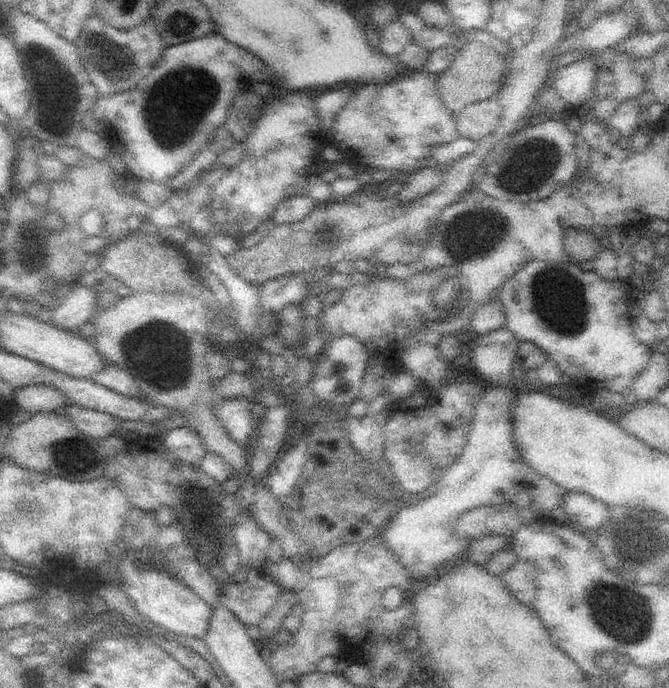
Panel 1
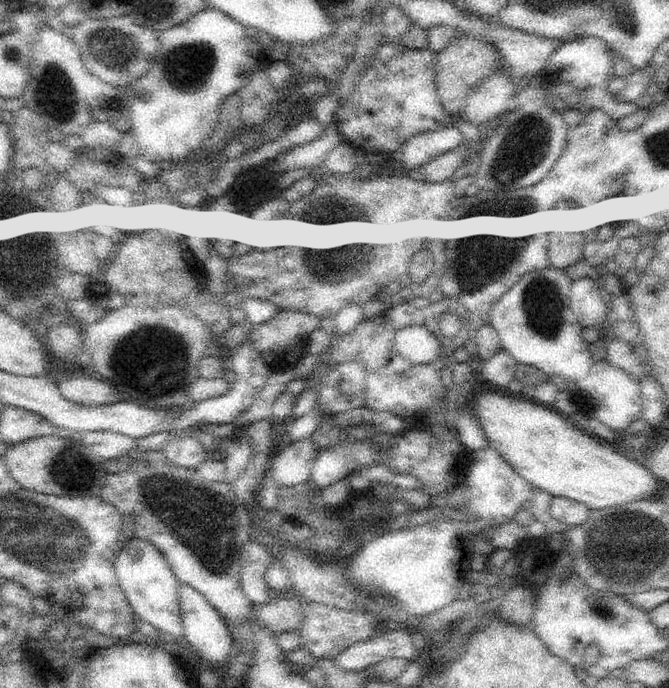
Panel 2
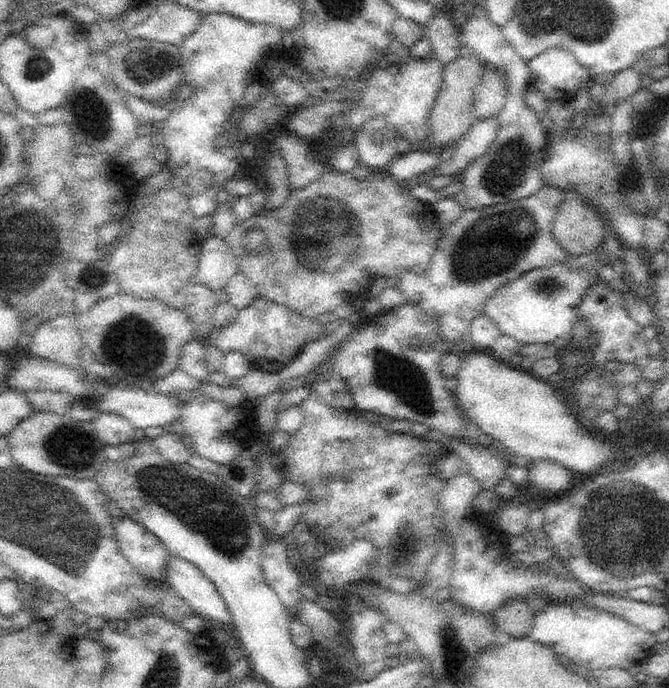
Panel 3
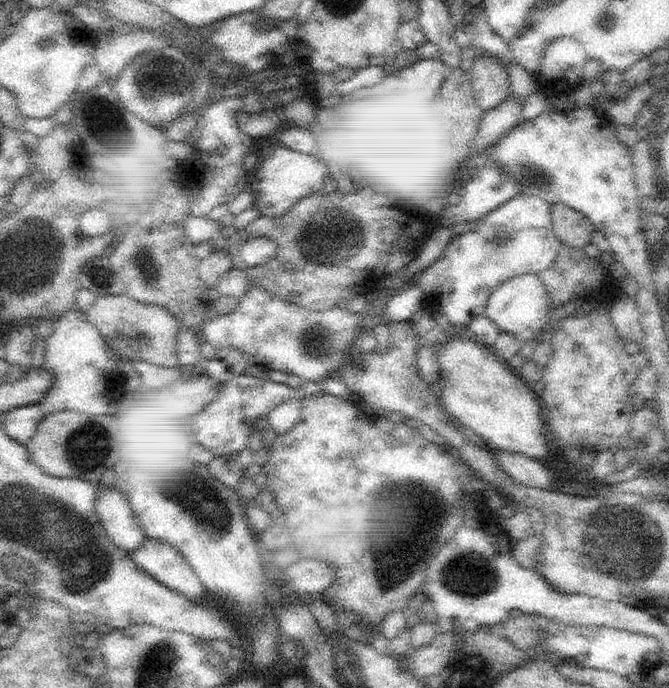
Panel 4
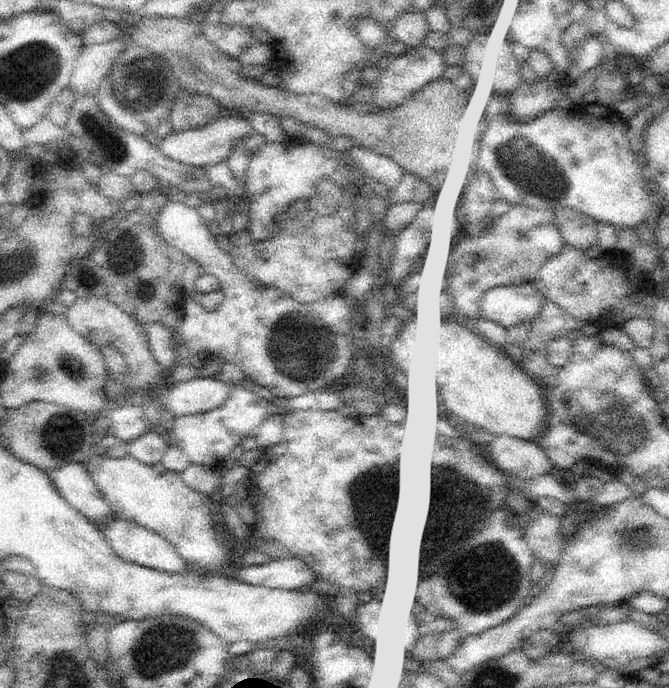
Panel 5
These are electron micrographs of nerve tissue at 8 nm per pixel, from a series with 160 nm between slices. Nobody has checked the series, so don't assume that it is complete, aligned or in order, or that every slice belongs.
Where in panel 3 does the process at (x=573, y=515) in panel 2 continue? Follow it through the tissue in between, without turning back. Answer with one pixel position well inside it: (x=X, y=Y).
(x=551, y=477)

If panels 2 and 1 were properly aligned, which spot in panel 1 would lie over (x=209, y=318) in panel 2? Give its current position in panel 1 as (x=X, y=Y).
(x=210, y=309)

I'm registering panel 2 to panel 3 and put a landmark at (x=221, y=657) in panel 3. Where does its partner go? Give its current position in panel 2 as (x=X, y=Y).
(x=205, y=675)

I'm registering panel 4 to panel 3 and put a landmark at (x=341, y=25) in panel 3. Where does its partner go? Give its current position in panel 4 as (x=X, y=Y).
(x=345, y=28)

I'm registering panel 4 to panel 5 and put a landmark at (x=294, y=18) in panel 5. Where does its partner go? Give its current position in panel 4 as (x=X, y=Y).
(x=317, y=28)

